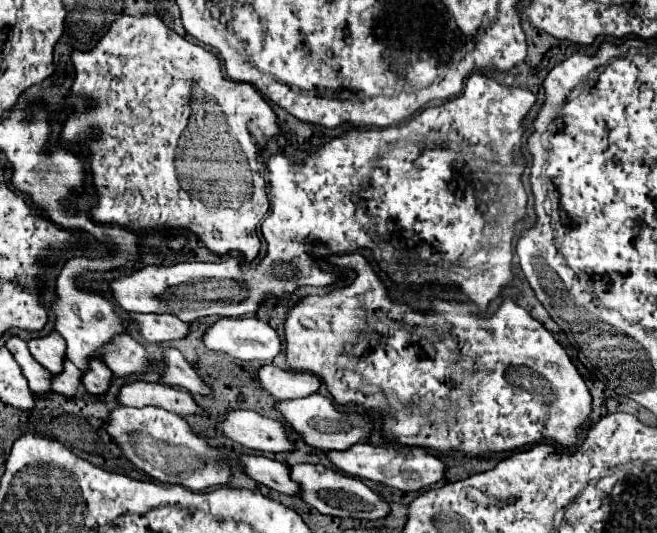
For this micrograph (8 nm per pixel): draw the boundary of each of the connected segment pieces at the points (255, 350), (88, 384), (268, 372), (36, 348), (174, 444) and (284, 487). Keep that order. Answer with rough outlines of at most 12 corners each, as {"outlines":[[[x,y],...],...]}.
{"outlines":[[[222,317],[204,331],[210,351],[270,363],[280,337],[256,317]],[[88,359],[80,381],[86,391],[102,395],[112,373],[98,359]],[[274,365],[258,369],[260,387],[274,399],[308,397],[320,381]],[[56,331],[30,339],[28,349],[42,367],[60,371],[64,339]],[[118,405],[104,429],[134,467],[192,491],[226,455],[180,415]],[[240,455],[238,465],[256,483],[298,493],[288,465],[262,455]]]}

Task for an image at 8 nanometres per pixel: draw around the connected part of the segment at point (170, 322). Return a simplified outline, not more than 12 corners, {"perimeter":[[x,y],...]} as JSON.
{"perimeter":[[128,313],[144,341],[182,339],[188,323],[170,313]]}

